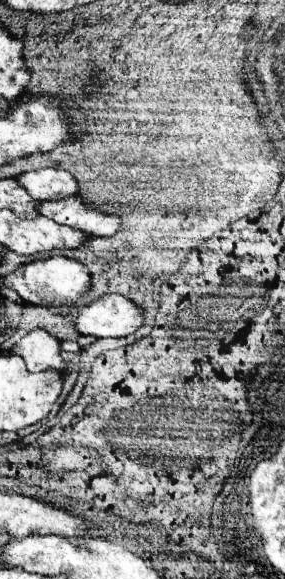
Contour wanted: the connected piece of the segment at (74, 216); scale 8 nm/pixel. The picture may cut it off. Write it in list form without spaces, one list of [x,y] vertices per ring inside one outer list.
[[[69,197],[61,201],[43,201],[39,205],[39,211],[41,215],[57,221],[59,225],[89,231],[99,237],[111,237],[121,229],[121,219],[117,215],[107,215],[89,209],[79,197]]]

